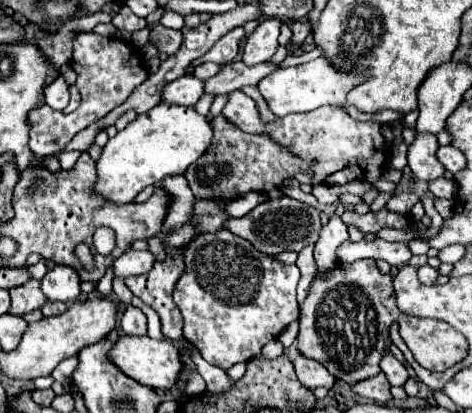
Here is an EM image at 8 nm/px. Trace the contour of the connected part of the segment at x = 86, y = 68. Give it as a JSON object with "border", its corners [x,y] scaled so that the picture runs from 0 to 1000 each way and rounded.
{"border":[[[172,77],[159,87],[150,165],[163,179],[163,218],[172,223],[172,252],[150,276],[121,271],[100,252],[61,271],[61,358],[74,378],[95,383],[104,373],[121,373],[167,315],[184,310],[189,300],[227,281],[239,262],[261,252],[282,228],[282,218],[316,184],[311,165],[290,150],[290,131],[269,116],[269,102],[244,87],[210,87],[201,77]]]}

